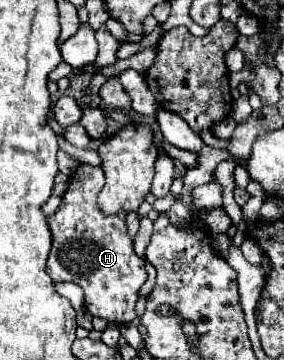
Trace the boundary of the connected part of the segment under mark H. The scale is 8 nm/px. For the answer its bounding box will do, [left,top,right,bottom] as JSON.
[48,164,146,324]

